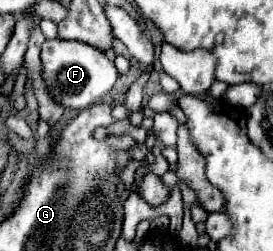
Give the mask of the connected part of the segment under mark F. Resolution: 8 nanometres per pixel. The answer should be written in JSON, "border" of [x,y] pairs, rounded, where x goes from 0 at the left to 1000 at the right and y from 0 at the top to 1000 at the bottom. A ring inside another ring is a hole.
{"border":[[[216,151],[172,159],[150,199],[150,247],[158,247],[158,311],[172,327],[187,382],[216,414],[275,438],[304,438],[348,414],[363,390],[377,390],[414,351],[436,303],[414,239],[399,239],[385,207],[275,159],[216,159]]]}

